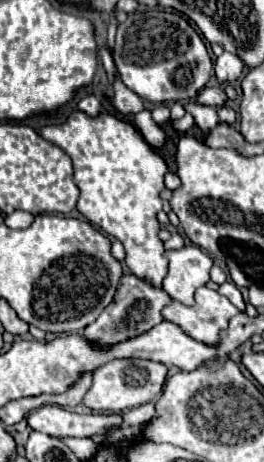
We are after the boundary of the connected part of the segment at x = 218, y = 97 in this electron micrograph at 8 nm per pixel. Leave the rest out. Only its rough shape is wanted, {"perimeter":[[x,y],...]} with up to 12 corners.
{"perimeter":[[204,87],[198,105],[222,107],[228,97],[222,87]]}

